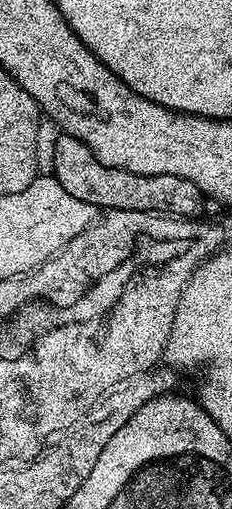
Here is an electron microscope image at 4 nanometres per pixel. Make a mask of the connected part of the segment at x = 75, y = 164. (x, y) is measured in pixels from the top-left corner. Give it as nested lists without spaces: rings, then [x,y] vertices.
[[[63,134],[55,144],[55,153],[51,156],[53,175],[61,186],[65,186],[73,198],[81,198],[81,202],[89,202],[97,210],[141,210],[157,212],[169,216],[195,218],[205,205],[205,197],[189,178],[177,178],[173,174],[157,174],[156,176],[138,176],[125,170],[117,170],[105,166],[77,138]]]

